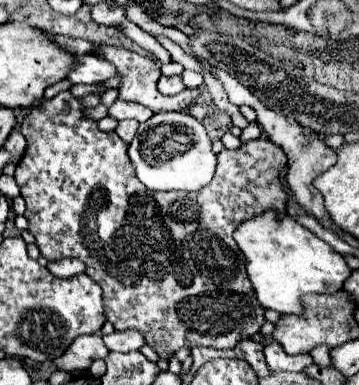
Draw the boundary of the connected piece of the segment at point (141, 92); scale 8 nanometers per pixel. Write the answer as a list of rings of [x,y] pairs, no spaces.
[[[102,46],[100,48],[102,56],[112,62],[116,68],[118,68],[118,76],[122,80],[122,86],[120,86],[120,100],[130,100],[130,102],[138,102],[142,106],[146,106],[148,110],[152,112],[162,112],[162,110],[172,110],[172,112],[188,112],[188,108],[194,104],[196,96],[198,96],[198,90],[192,90],[192,88],[184,88],[180,92],[180,96],[164,96],[158,92],[156,88],[156,82],[160,78],[160,64],[158,60],[152,60],[152,58],[146,58],[146,56],[140,56],[132,50],[126,50],[122,46]]]

